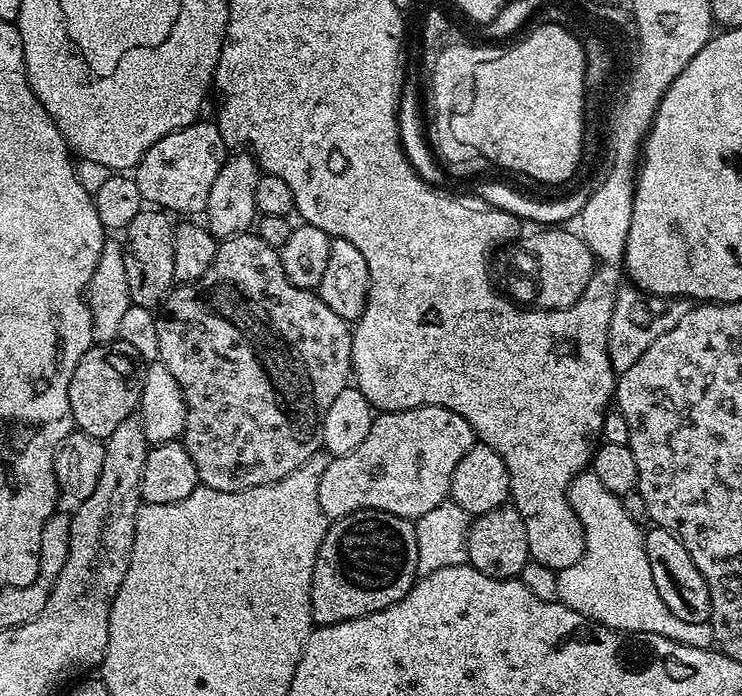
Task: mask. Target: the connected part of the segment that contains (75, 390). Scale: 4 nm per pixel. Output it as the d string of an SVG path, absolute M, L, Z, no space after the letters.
M119 338L111 342L96 342L82 354L78 366L74 366L74 374L70 378L68 398L70 414L75 431L84 432L90 438L104 442L118 426L122 426L129 419L128 415L135 413L140 407L140 386L142 383L142 361L140 356L124 340Z

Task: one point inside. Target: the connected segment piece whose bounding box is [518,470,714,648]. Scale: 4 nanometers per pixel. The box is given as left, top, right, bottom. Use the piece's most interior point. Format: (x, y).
(611, 583)

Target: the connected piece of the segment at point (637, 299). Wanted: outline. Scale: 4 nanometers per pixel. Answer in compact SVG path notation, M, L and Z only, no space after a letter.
M632 286L622 290L616 295L614 302L614 314L608 327L608 357L612 368L618 374L630 370L638 358L650 346L650 342L662 338L666 330L674 330L678 322L688 313L689 301L674 296L655 296L649 292L641 292L639 288Z

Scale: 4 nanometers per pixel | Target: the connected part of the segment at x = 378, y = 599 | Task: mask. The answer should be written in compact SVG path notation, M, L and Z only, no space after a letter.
M355 512L333 519L326 530L326 538L322 538L322 546L318 546L314 562L314 578L310 590L313 625L346 622L397 604L416 583L417 566L418 538L415 537L413 521L389 512Z

